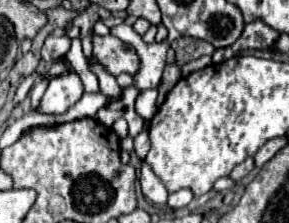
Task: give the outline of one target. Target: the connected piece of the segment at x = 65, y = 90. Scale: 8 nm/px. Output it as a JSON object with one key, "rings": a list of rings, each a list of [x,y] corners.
{"rings":[[[65,72],[49,80],[47,92],[41,98],[39,112],[45,114],[63,114],[69,106],[73,106],[83,96],[83,82],[79,74]]]}

